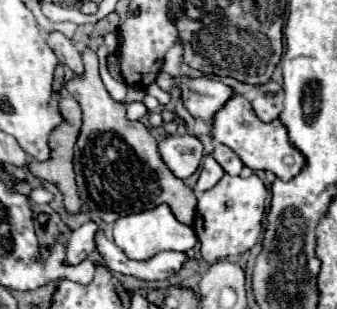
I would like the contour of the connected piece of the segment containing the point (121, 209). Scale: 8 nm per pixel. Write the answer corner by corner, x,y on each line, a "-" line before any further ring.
84,49
82,61
84,73
74,75
66,83
68,93
82,107
82,127
74,147
74,173
82,203
104,223
114,223
118,217
140,213
140,207
148,207
148,203
166,203
180,223
192,225
196,213
194,191
182,179
176,179
164,165
150,131
140,121
126,119
126,103
108,95
98,73
96,53

